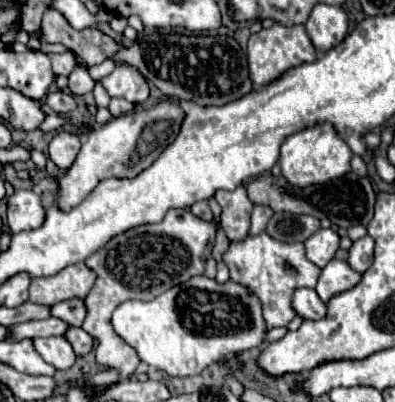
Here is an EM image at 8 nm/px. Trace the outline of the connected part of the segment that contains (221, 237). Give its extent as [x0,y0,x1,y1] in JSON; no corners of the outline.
[212,228,230,262]

